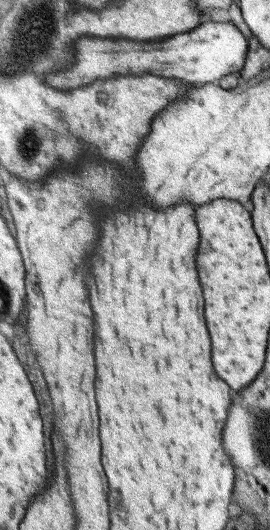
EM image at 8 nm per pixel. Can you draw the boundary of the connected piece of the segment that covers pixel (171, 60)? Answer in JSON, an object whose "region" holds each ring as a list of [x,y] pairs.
{"region":[[[204,19],[201,26],[188,30],[189,34],[181,33],[173,35],[173,38],[165,38],[161,42],[129,42],[129,40],[103,40],[103,38],[81,38],[81,42],[77,42],[77,62],[73,68],[63,70],[63,72],[55,72],[47,74],[45,80],[51,86],[57,88],[75,88],[81,84],[87,84],[95,78],[107,78],[115,72],[119,74],[139,74],[139,72],[149,72],[149,74],[161,74],[165,78],[173,78],[181,80],[188,85],[201,86],[207,83],[215,84],[221,76],[239,72],[239,68],[243,66],[245,60],[245,52],[247,52],[247,42],[245,38],[227,22],[213,22]]]}

